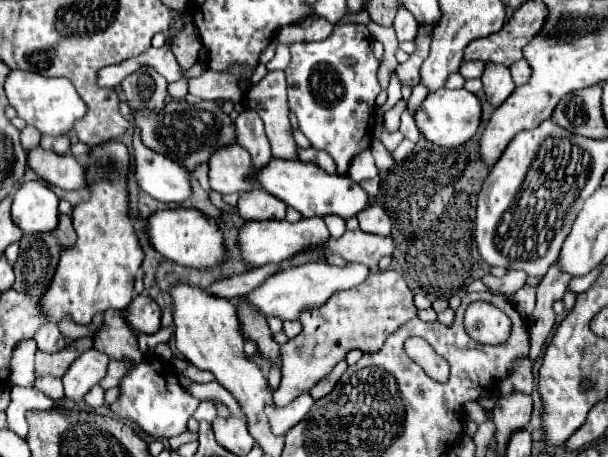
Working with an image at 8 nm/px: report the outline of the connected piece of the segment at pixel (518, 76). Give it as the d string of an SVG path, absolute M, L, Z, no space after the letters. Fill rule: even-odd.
M523 59L517 61L517 63L511 67L511 75L513 75L515 85L523 85L523 83L529 79L529 65L527 65Z

